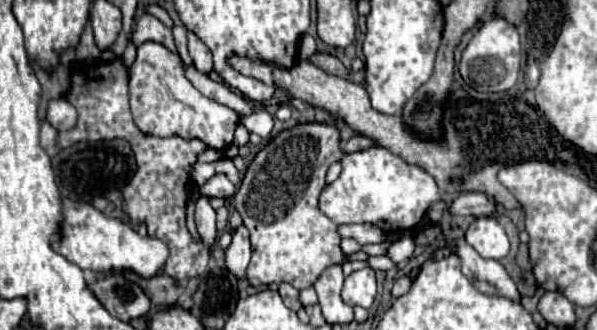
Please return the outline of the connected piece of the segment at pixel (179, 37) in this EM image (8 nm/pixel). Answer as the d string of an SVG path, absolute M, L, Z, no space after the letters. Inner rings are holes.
M174 26L174 42L176 42L176 50L182 62L186 66L192 66L192 58L188 56L188 50L186 50L186 28L184 26Z

